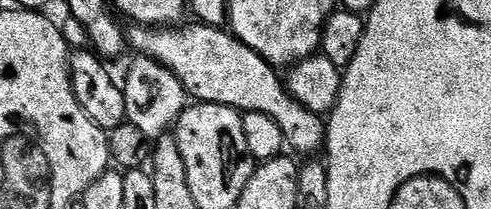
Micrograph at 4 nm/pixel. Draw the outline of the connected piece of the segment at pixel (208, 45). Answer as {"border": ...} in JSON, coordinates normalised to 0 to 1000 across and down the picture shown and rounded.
{"border":[[[269,120],[259,134],[257,187],[271,249],[318,282],[346,325],[393,478],[460,502],[491,541],[542,541],[542,560],[558,560],[566,617],[574,617],[580,689],[593,718],[597,703],[605,746],[642,746],[635,737],[664,684],[662,574],[615,507],[589,445],[580,383],[562,364],[568,359],[564,325],[503,225],[491,187],[446,129],[397,124],[314,134]]]}

